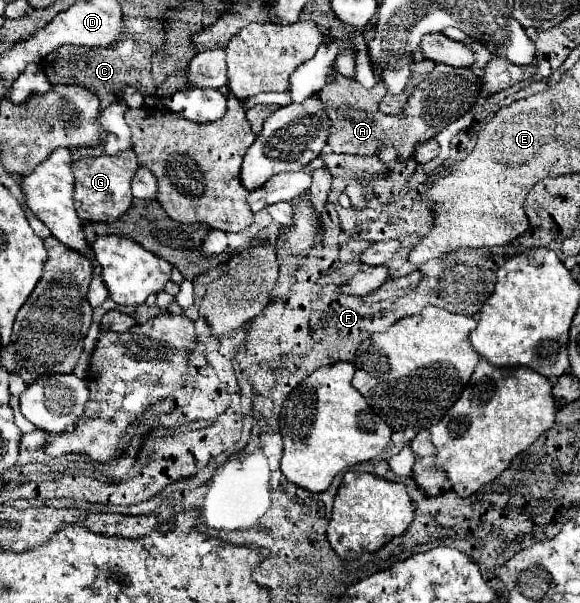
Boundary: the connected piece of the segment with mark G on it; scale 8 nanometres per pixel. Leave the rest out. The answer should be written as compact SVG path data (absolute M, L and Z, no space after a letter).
M132 150L118 152L114 156L102 154L98 158L82 158L74 162L74 206L84 222L112 222L118 220L132 204L130 182L138 170L138 160Z

